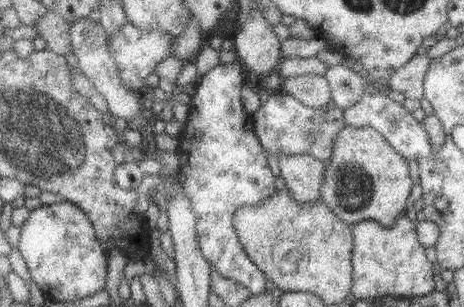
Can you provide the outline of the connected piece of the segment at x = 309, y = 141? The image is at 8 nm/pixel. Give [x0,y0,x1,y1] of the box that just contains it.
[254,91,348,163]

